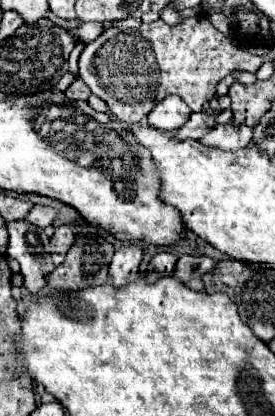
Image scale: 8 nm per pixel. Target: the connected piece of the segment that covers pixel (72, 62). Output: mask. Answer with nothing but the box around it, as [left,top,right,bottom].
[69,41,85,76]

